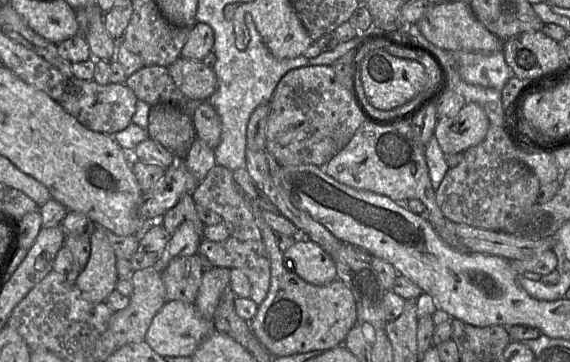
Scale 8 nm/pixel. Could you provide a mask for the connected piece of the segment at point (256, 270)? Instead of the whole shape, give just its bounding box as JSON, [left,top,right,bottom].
[198,237,271,305]

